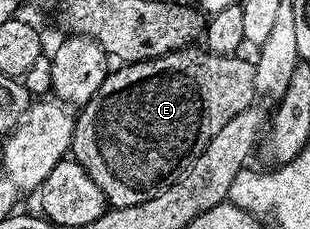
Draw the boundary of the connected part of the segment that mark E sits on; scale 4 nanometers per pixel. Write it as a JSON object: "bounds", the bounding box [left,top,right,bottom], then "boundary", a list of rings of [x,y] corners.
{"bounds":[71,46,257,208],"boundary":[[[195,46],[181,47],[157,59],[141,63],[125,63],[109,70],[98,93],[79,108],[76,128],[72,134],[71,158],[94,177],[94,185],[102,189],[113,208],[136,206],[158,197],[168,186],[174,185],[186,169],[210,145],[218,129],[242,109],[257,102],[256,64],[251,58],[235,55],[213,55],[207,49],[195,51]]]}

